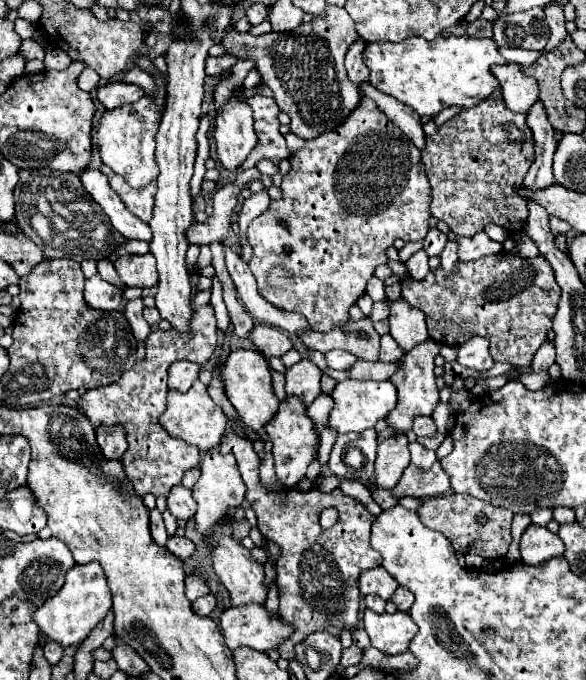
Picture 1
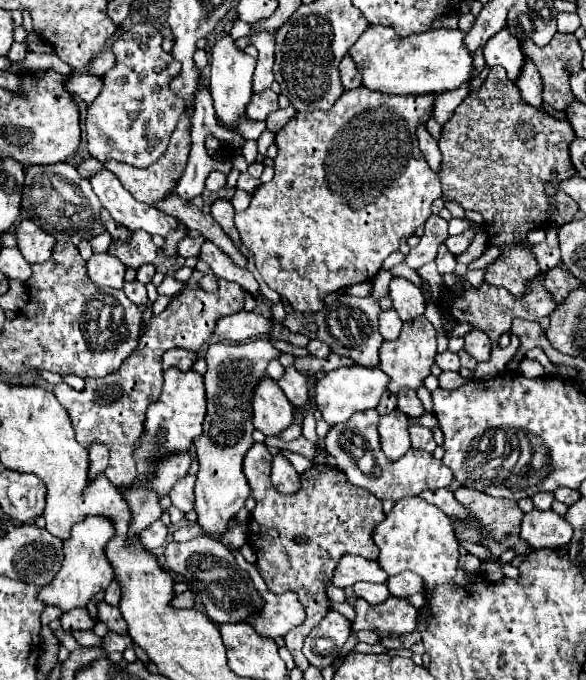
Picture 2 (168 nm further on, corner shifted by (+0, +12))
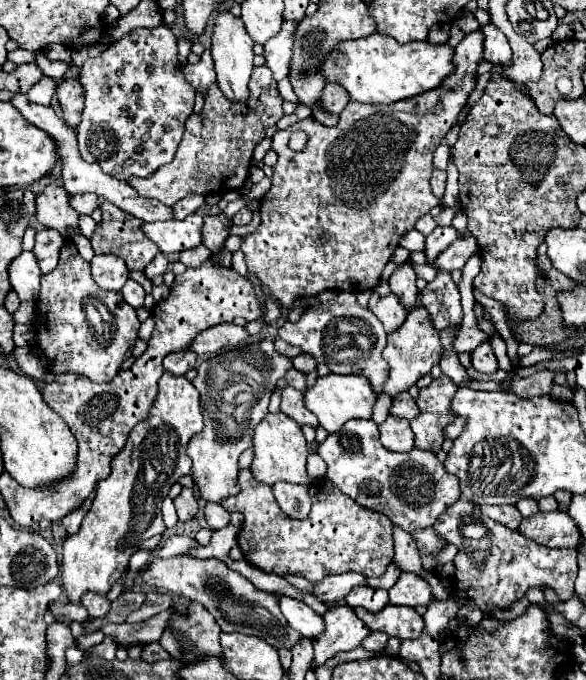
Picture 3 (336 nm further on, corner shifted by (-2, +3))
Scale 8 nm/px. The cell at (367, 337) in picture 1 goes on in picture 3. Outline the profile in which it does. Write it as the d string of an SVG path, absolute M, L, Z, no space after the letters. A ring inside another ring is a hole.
M339 291L333 301L311 305L299 321L287 321L279 329L279 337L311 355L317 363L325 363L333 373L367 377L371 387L375 387L375 393L383 393L381 385L385 383L389 369L381 357L381 351L385 349L387 333L381 321L367 307L357 303L355 293Z

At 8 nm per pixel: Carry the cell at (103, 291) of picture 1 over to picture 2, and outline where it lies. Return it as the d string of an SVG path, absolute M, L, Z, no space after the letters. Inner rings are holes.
M93 254L87 260L87 274L97 286L109 286L109 288L123 288L123 276L125 266L121 260L117 260L111 254Z

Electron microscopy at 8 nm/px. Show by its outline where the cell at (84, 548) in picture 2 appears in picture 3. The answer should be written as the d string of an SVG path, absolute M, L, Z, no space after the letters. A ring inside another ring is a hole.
M163 373L159 393L145 421L129 433L127 445L111 461L111 473L97 483L95 499L81 529L63 541L63 589L71 603L79 603L87 591L107 593L121 577L141 541L161 535L167 527L161 515L161 501L179 477L191 473L191 457L185 449L189 439L203 429L199 393L185 377Z

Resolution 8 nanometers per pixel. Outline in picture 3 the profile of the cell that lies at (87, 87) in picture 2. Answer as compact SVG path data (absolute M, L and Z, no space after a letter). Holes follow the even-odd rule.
M65 79L57 87L57 97L63 109L63 121L71 127L77 127L81 111L83 111L83 89L79 87L79 81Z

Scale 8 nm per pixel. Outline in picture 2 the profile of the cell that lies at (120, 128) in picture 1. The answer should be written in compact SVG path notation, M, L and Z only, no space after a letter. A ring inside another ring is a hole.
M147 22L135 24L121 34L111 50L117 64L103 76L105 86L97 100L87 108L87 150L99 162L117 160L137 168L147 168L165 150L171 132L183 114L183 100L169 88L171 78L181 70L181 64L161 48L161 32Z

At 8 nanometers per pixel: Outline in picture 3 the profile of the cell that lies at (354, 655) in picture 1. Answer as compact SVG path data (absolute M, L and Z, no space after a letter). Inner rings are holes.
M371 633L365 641L363 641L363 647L369 649L369 651L381 651L385 645L387 645L387 635L385 633Z

